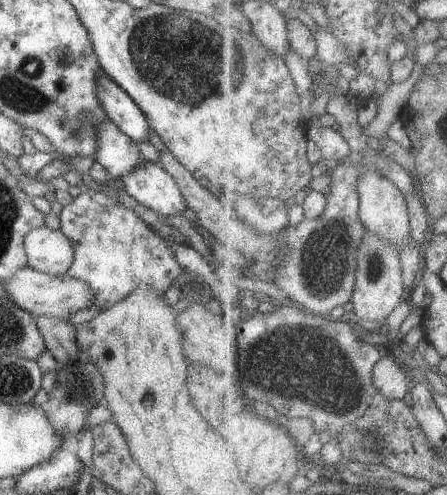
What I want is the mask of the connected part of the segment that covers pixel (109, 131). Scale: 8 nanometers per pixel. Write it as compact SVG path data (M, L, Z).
M106 119L96 126L97 151L94 160L115 178L129 174L145 160L136 143L112 121Z

